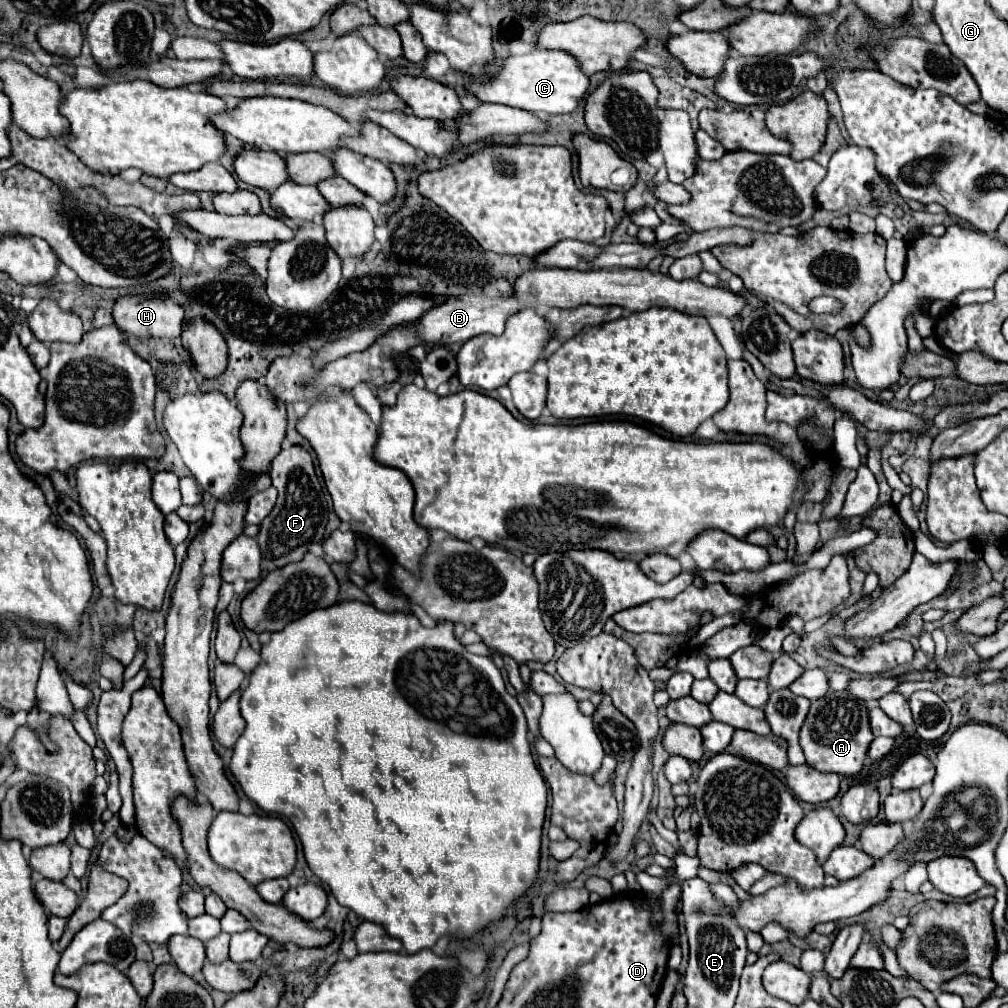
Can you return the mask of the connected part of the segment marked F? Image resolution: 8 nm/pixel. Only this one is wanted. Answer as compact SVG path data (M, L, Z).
M297 445L285 447L273 459L269 475L271 475L273 487L279 491L279 497L277 497L273 511L259 525L257 541L261 547L265 567L277 569L277 567L285 567L293 561L299 561L311 549L313 543L323 541L329 509L327 509L327 499L321 491L321 485L315 477L313 459L305 449L301 449Z

